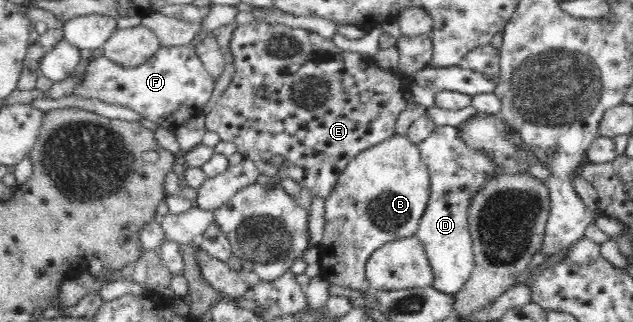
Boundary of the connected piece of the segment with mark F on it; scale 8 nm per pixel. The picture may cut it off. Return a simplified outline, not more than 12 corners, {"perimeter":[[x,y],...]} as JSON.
{"perimeter":[[194,41],[125,69],[89,62],[73,95],[175,131],[215,82]]}

